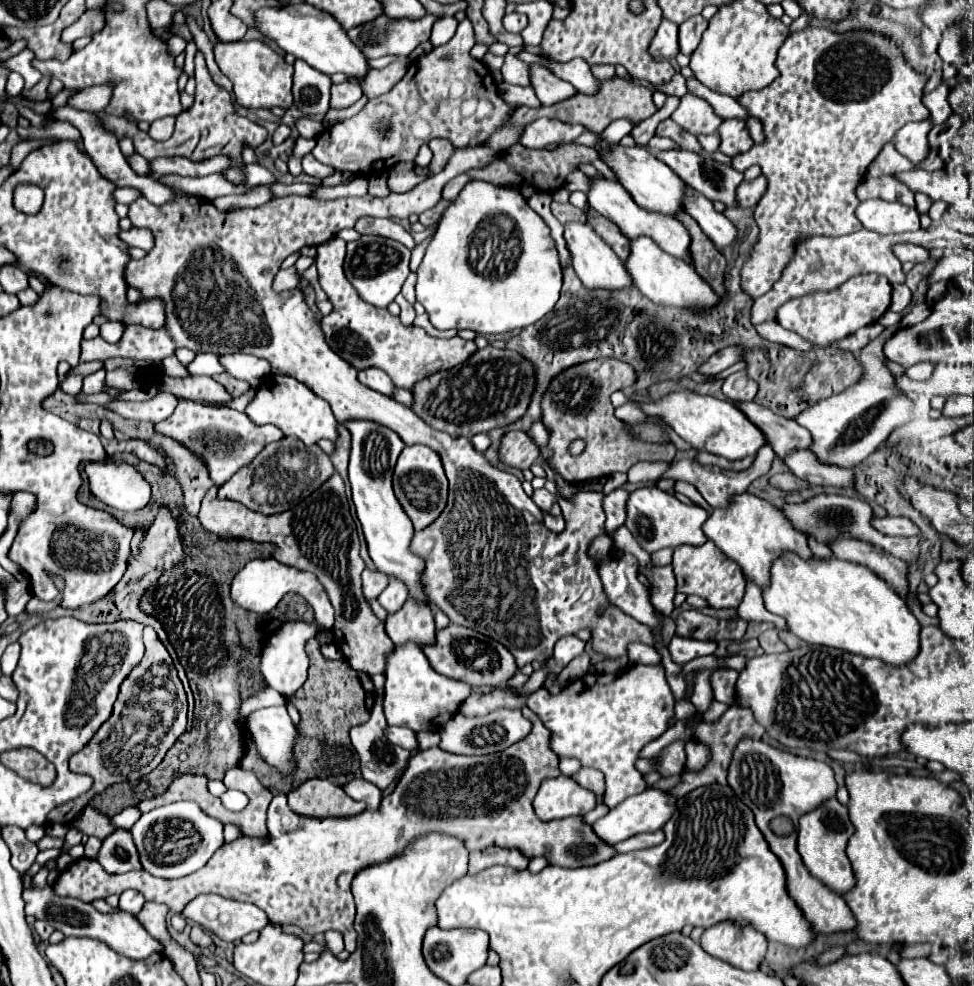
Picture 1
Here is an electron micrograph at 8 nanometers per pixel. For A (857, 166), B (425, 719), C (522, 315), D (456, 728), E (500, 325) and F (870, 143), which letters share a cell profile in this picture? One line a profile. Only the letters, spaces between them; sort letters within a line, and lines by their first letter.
A F
B
C E
D

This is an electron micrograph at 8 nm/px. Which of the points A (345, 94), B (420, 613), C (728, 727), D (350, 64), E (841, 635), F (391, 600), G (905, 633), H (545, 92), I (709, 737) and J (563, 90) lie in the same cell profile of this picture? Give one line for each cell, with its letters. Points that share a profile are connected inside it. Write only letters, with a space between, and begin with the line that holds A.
A
B
C I
D
E G
F
H J

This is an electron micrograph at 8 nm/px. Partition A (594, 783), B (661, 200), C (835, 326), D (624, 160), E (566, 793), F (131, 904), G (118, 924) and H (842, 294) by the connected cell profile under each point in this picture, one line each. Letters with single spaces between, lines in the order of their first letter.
A
B D
C H
E
F
G

